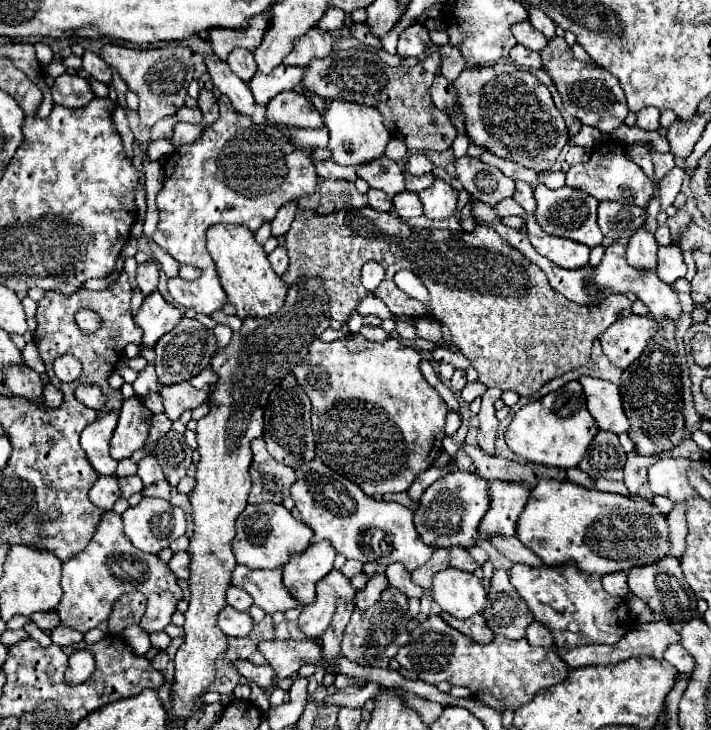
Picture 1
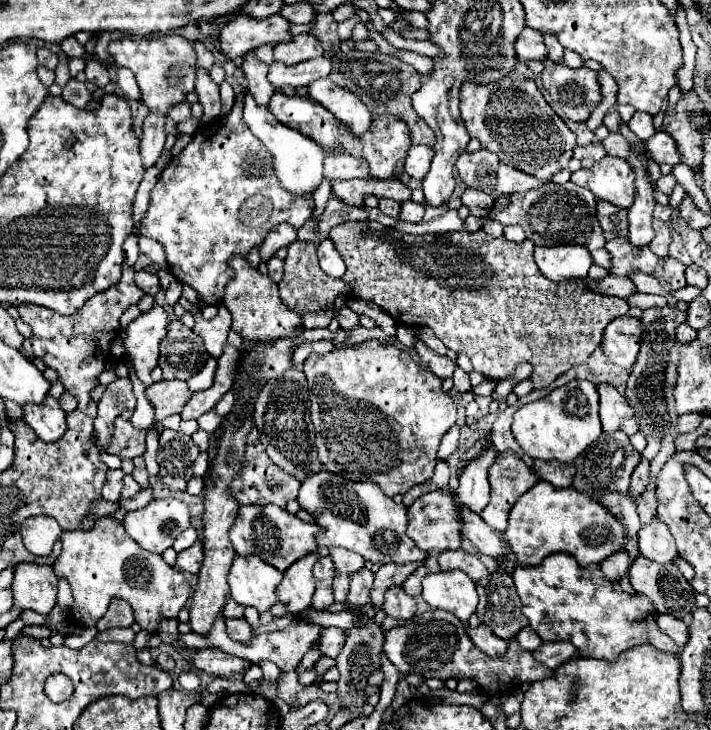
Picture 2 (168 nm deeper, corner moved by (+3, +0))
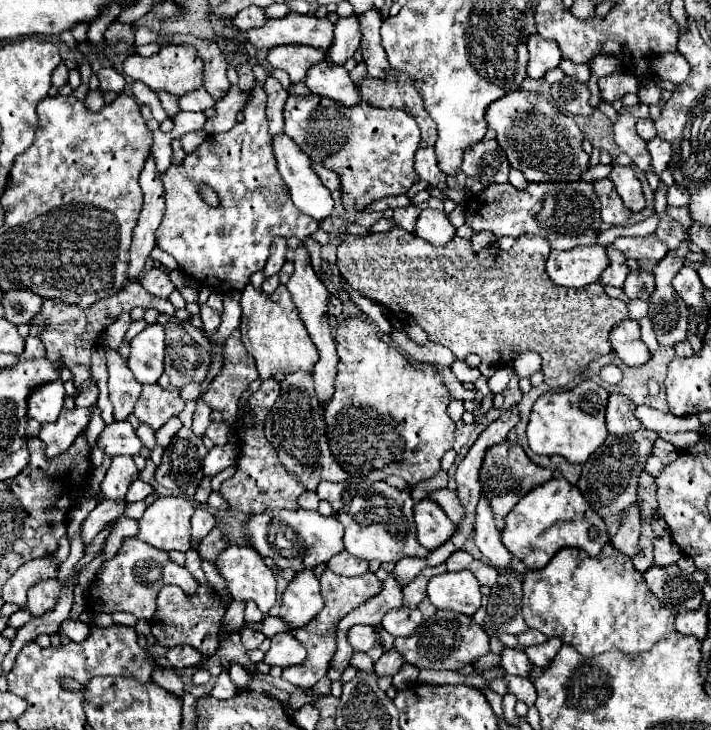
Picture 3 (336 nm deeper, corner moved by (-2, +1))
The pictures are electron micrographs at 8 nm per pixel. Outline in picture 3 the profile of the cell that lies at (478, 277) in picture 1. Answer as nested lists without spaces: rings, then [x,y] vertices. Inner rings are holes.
[[[392,227],[384,233],[370,233],[366,237],[348,235],[346,241],[338,245],[338,269],[348,285],[362,297],[368,297],[378,305],[386,305],[390,315],[404,325],[420,325],[428,333],[430,341],[442,343],[458,359],[476,353],[482,361],[496,365],[510,363],[526,349],[540,353],[544,361],[544,381],[556,389],[572,383],[590,361],[612,351],[608,333],[618,321],[628,319],[628,309],[624,301],[610,299],[600,283],[586,285],[582,289],[554,285],[546,273],[546,257],[550,251],[552,249],[546,245],[546,239],[522,235],[508,253],[496,245],[486,247],[480,253],[472,253],[470,241],[460,237],[456,237],[452,245],[434,247],[402,227]]]

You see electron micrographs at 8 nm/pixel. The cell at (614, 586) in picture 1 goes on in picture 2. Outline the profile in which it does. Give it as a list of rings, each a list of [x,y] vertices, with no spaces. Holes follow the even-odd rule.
[[[617,552],[617,554],[609,556],[609,558],[601,564],[601,572],[605,574],[607,580],[611,580],[611,582],[619,582],[619,578],[627,574],[629,564],[631,564],[631,560],[629,560],[627,552]]]

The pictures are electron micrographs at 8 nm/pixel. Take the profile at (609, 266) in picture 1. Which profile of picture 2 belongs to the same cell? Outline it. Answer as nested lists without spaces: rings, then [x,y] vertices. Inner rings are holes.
[[[615,238],[605,244],[607,252],[611,254],[609,274],[617,276],[631,276],[633,272],[655,274],[659,258],[649,248],[635,248],[629,244],[627,238]]]

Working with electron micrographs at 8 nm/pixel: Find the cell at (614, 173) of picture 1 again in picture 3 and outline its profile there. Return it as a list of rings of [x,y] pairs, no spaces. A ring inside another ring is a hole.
[[[614,165],[614,171],[610,173],[610,179],[614,181],[616,191],[618,191],[618,195],[622,197],[624,205],[626,205],[632,213],[638,213],[638,211],[642,211],[642,209],[646,207],[640,181],[638,181],[638,177],[636,177],[636,173],[634,173],[632,167]]]

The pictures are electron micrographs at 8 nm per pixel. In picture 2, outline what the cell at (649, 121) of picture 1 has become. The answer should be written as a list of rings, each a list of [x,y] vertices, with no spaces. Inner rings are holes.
[[[635,112],[633,118],[627,122],[627,126],[637,134],[637,138],[647,140],[655,134],[655,126],[653,126],[653,116],[645,114],[645,112]]]

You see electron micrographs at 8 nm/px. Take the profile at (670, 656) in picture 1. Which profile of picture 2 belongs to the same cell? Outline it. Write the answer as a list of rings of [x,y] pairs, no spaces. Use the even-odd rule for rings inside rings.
[[[561,552],[545,558],[541,566],[517,566],[513,570],[513,580],[523,602],[523,614],[545,642],[565,640],[571,642],[581,656],[609,662],[623,650],[645,642],[667,654],[679,652],[677,644],[657,630],[655,608],[649,598],[643,594],[627,594],[613,582],[607,582],[599,566],[581,568],[571,554]]]

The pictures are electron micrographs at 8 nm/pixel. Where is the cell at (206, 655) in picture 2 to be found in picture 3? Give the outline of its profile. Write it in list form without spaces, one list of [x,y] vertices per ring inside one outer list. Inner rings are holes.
[[[198,583],[194,595],[186,595],[178,585],[168,585],[162,587],[158,595],[158,609],[152,619],[152,635],[156,641],[164,647],[174,647],[174,645],[192,645],[206,657],[216,653],[218,645],[218,633],[208,629],[208,623],[220,623],[224,613],[226,613],[228,601],[224,601],[216,589]]]

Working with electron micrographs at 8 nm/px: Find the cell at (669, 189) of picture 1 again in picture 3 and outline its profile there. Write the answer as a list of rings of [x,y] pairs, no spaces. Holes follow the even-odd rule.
[[[678,185],[668,187],[666,193],[668,193],[668,205],[672,205],[672,207],[682,207],[682,205],[688,205],[688,201],[690,201],[690,195],[686,191],[682,191]]]

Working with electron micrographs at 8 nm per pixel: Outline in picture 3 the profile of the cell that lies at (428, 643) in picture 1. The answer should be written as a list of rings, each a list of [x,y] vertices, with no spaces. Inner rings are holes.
[[[436,611],[434,617],[422,621],[412,637],[396,637],[394,649],[404,655],[406,663],[412,663],[420,669],[460,671],[464,665],[472,665],[478,657],[490,651],[490,637],[478,623],[472,621],[472,617],[454,611]]]

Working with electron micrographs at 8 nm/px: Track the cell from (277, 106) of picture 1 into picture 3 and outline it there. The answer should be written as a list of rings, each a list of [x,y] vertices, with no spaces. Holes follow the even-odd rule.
[[[290,95],[284,107],[284,121],[284,133],[312,161],[320,161],[324,167],[338,171],[342,205],[348,213],[364,211],[376,199],[404,195],[420,181],[414,171],[420,129],[414,117],[400,109],[380,109],[366,101],[354,107],[342,107],[338,101],[320,95]]]

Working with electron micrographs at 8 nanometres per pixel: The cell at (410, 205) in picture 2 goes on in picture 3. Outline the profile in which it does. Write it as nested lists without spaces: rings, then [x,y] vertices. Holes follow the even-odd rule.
[[[424,209],[418,223],[416,223],[416,235],[424,241],[430,241],[432,245],[446,245],[454,239],[456,229],[448,221],[444,211],[436,209]]]

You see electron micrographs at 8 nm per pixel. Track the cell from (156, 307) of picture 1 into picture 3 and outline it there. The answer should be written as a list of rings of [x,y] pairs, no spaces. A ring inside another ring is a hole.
[[[148,325],[132,339],[128,367],[138,383],[156,383],[164,373],[164,327]]]

